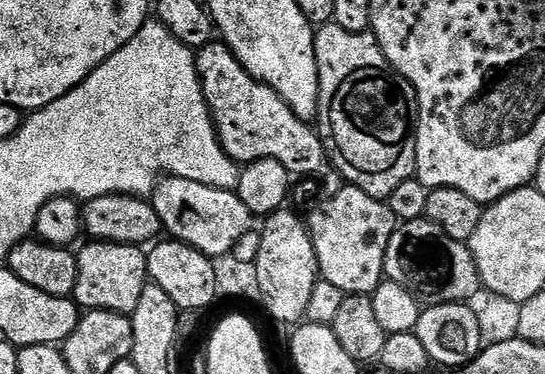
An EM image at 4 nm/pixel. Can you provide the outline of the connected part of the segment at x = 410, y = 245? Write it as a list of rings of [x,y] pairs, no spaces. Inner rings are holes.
[[[423,218],[399,222],[392,233],[392,241],[388,241],[386,254],[385,278],[396,285],[404,285],[412,297],[416,297],[419,305],[435,307],[445,303],[466,303],[480,289],[476,261],[473,259],[469,246],[460,241],[452,241],[440,225]]]

